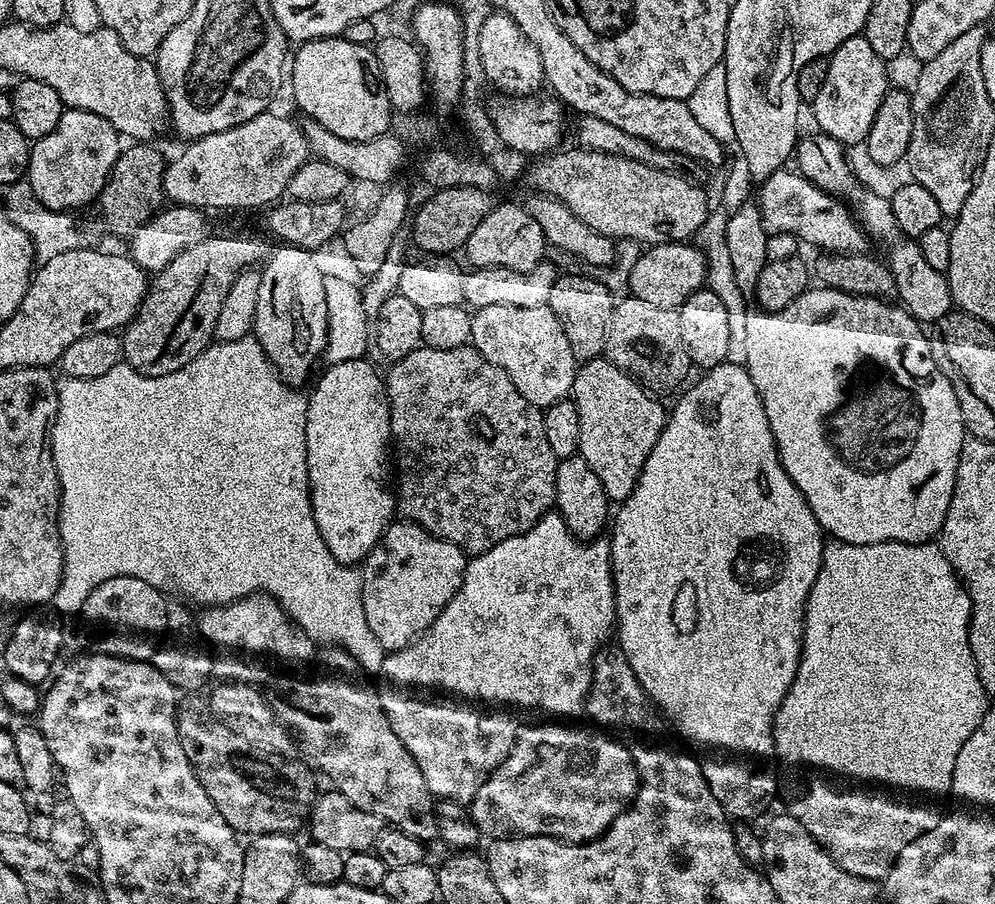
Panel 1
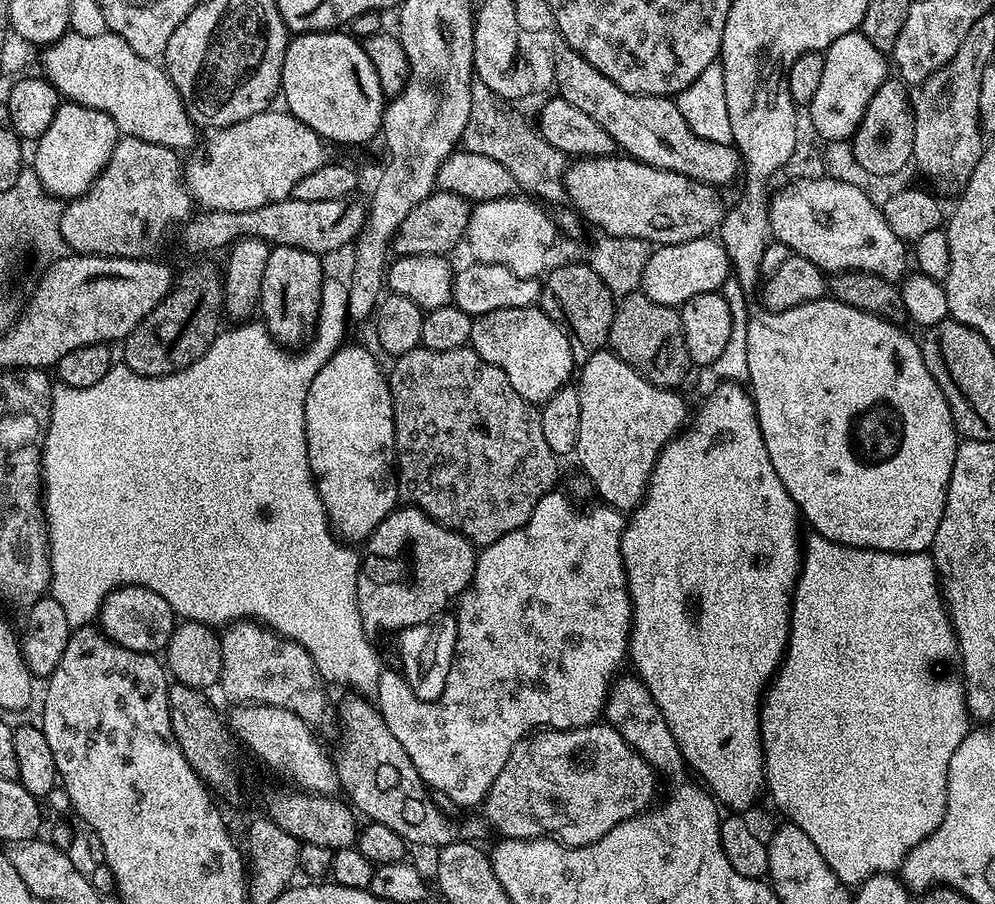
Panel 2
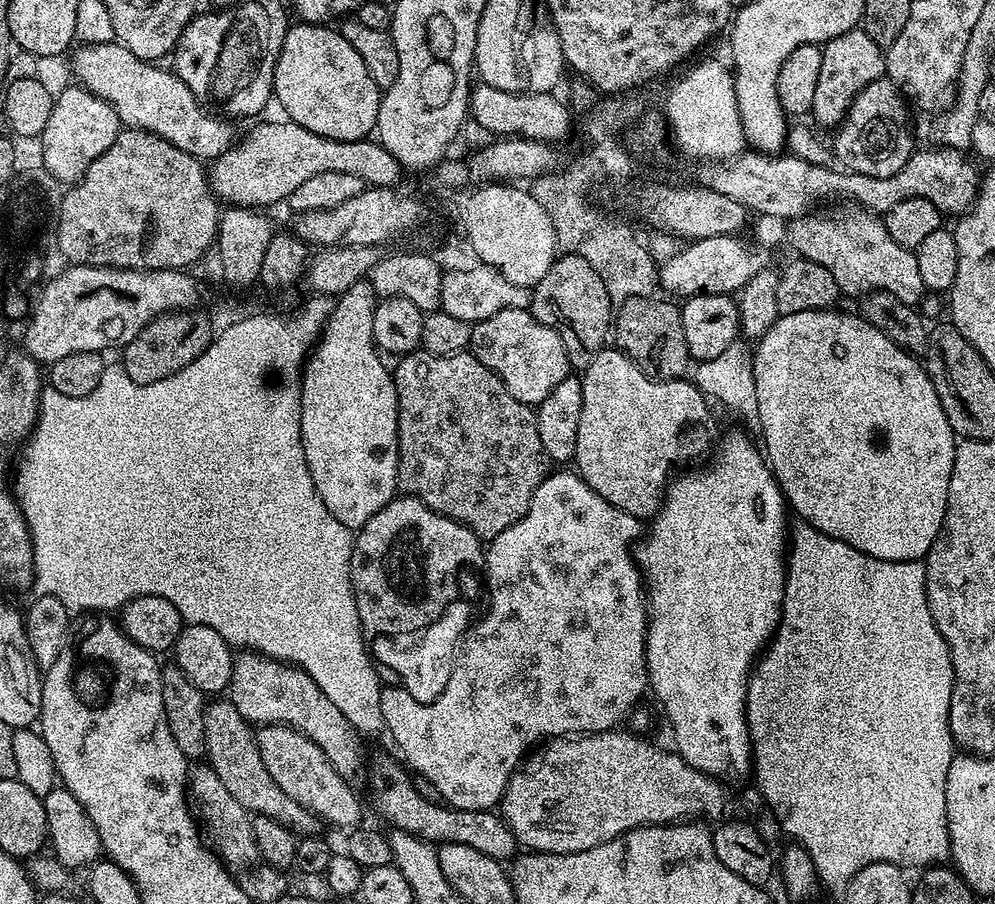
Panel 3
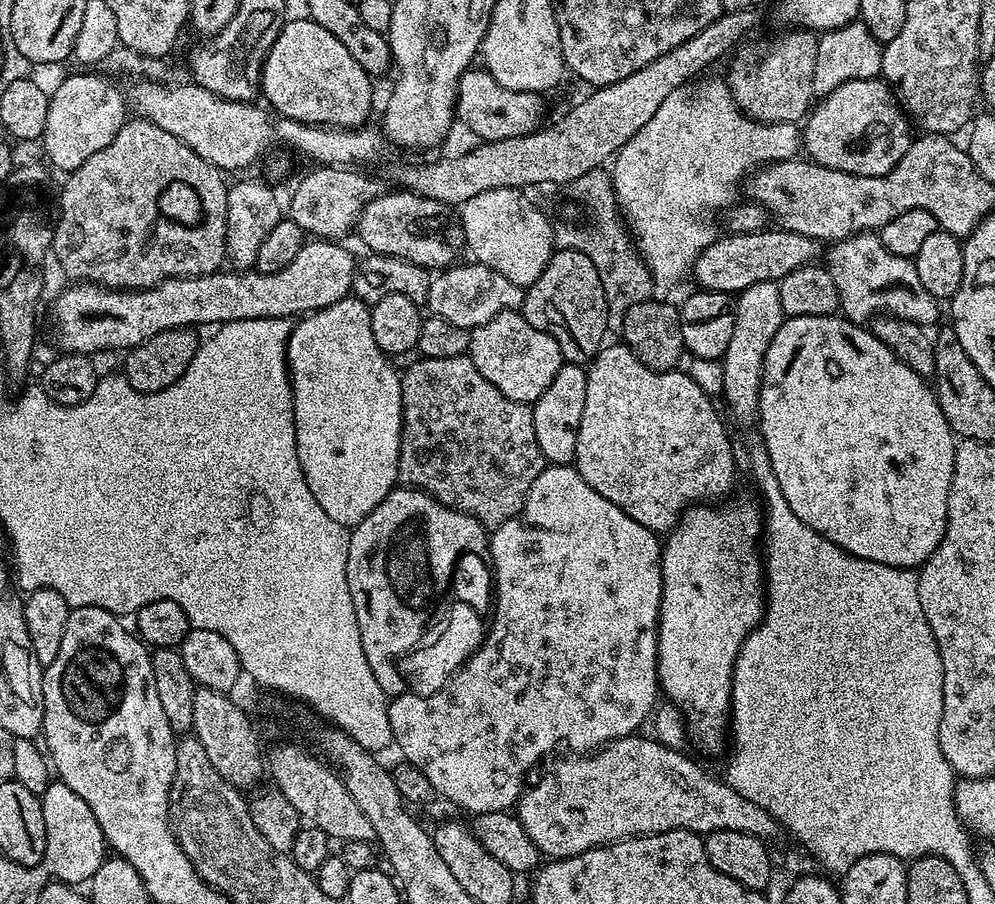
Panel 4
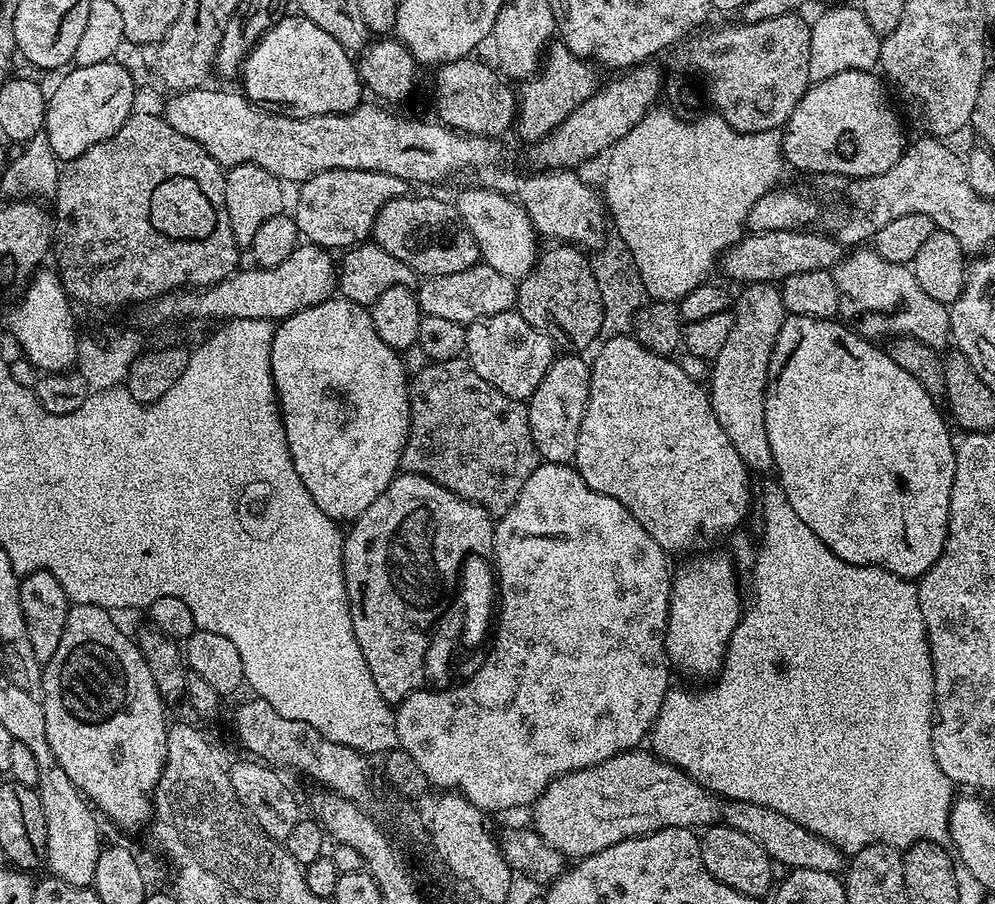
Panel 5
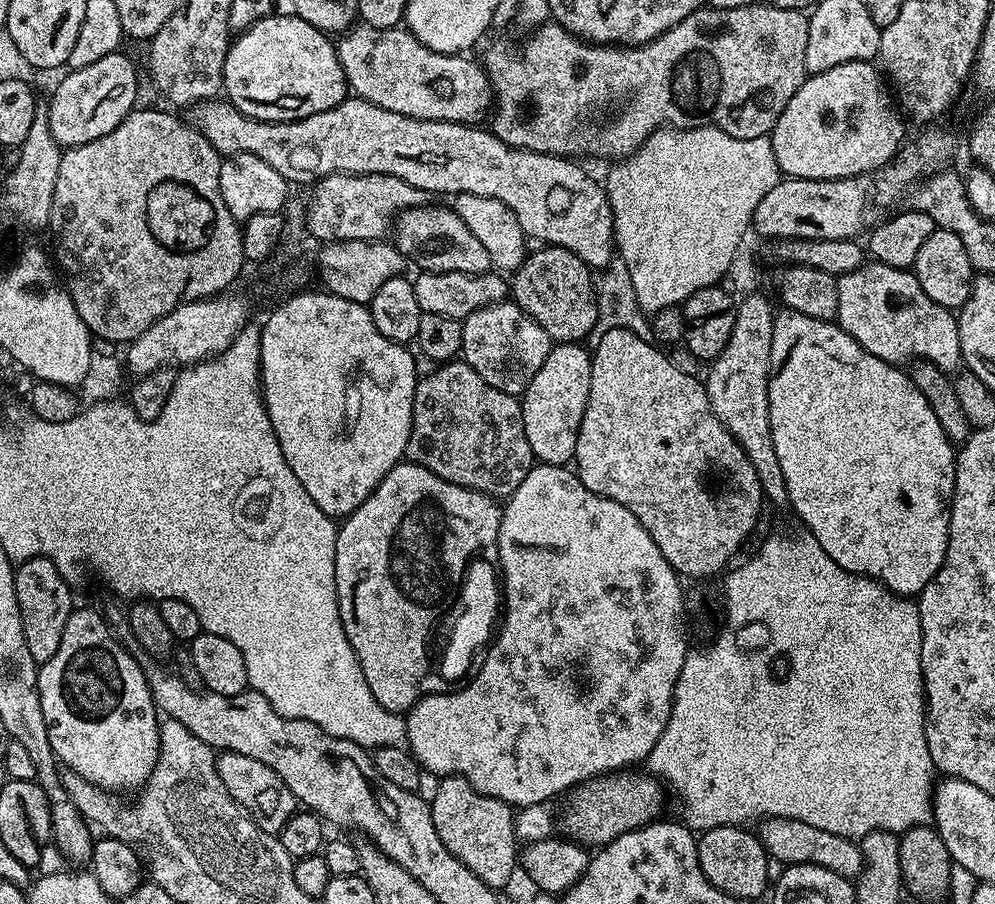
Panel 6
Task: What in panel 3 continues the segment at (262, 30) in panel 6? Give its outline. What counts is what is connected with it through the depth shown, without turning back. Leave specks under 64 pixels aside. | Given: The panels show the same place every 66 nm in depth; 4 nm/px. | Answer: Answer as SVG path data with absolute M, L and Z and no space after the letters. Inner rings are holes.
M307 22L293 23L278 54L272 90L275 103L284 107L283 115L287 119L327 140L363 140L373 135L382 90L370 76L361 55L335 27Z

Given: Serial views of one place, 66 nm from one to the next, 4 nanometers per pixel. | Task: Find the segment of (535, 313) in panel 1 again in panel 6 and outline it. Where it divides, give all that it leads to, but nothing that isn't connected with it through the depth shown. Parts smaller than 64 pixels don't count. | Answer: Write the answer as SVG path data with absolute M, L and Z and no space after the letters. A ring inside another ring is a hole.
M514 302L491 304L474 310L462 321L462 360L469 364L494 390L520 398L530 386L534 374L542 370L542 362L554 347L552 337L538 326Z

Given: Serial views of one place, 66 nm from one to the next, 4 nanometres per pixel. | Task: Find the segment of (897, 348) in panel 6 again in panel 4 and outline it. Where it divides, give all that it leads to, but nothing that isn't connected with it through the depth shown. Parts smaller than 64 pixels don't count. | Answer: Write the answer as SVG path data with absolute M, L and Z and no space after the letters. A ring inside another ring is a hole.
M875 231L837 240L829 248L832 249L827 249L826 267L830 278L834 278L834 286L838 286L840 312L845 320L863 325L883 314L931 326L939 318L941 305L922 286L915 263L907 256L890 254Z

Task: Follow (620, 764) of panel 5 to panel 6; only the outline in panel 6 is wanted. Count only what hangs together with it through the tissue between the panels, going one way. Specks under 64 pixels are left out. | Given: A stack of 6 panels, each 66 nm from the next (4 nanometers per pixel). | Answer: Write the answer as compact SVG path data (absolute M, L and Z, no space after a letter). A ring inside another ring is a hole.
M621 770L610 772L606 776L597 776L594 780L586 780L576 785L567 793L568 805L564 808L564 828L569 837L577 844L585 846L603 846L614 838L618 838L627 832L633 832L635 828L642 828L645 824L653 823L664 804L665 785L657 777L641 770ZM770 816L758 824L758 837L773 861L781 860L781 865L817 864L826 870L834 870L842 878L855 881L864 869L864 858L857 841L847 840L844 836L830 834L830 830L818 830L785 816Z

